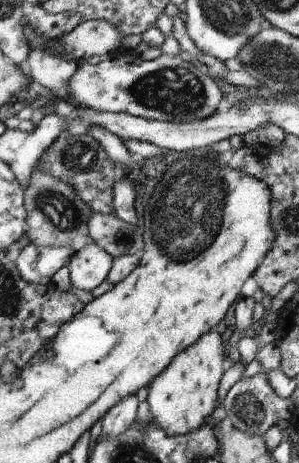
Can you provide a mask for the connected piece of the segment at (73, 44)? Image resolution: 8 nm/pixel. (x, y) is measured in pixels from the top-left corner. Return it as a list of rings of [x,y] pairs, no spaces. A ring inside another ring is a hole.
[[[86,20],[61,37],[62,50],[76,62],[119,48],[123,34],[106,20]]]

